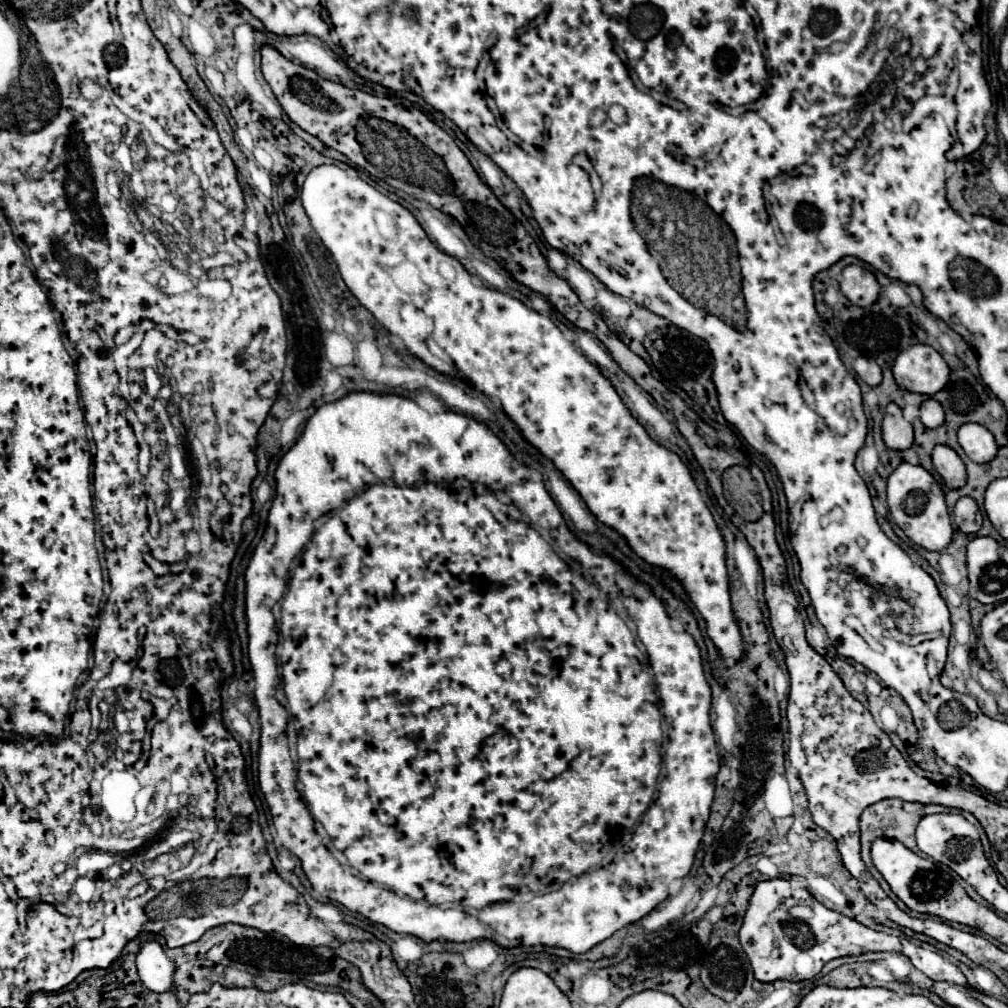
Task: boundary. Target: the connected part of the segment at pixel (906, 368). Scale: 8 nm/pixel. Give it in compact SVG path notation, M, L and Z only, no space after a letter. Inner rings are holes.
M917 343L897 355L893 377L901 389L931 397L945 387L949 367L933 347Z

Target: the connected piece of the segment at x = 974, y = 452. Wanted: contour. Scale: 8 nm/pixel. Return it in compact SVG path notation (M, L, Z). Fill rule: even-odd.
M979 423L961 425L957 431L957 437L965 455L975 463L987 463L997 453L997 443L993 435Z

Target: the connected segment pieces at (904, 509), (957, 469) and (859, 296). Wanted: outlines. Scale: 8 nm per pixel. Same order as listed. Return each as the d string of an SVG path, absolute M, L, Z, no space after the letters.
M901 463L887 479L887 503L897 527L927 551L943 551L953 537L953 525L941 485L921 465Z
M937 445L933 449L933 465L937 469L937 473L941 475L941 479L945 481L945 485L949 489L959 489L965 485L967 481L967 473L965 473L965 465L961 461L961 457L947 445Z
M849 265L841 273L841 291L857 307L869 307L879 297L879 283L875 275L859 265Z

